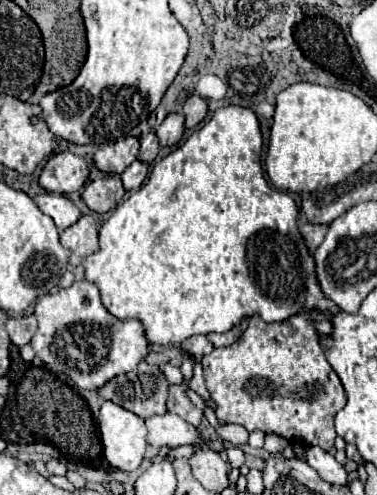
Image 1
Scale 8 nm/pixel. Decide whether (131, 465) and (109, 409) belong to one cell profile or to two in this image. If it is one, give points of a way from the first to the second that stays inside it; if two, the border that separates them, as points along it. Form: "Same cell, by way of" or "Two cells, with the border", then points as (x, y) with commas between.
Same cell, by way of (134, 463)

